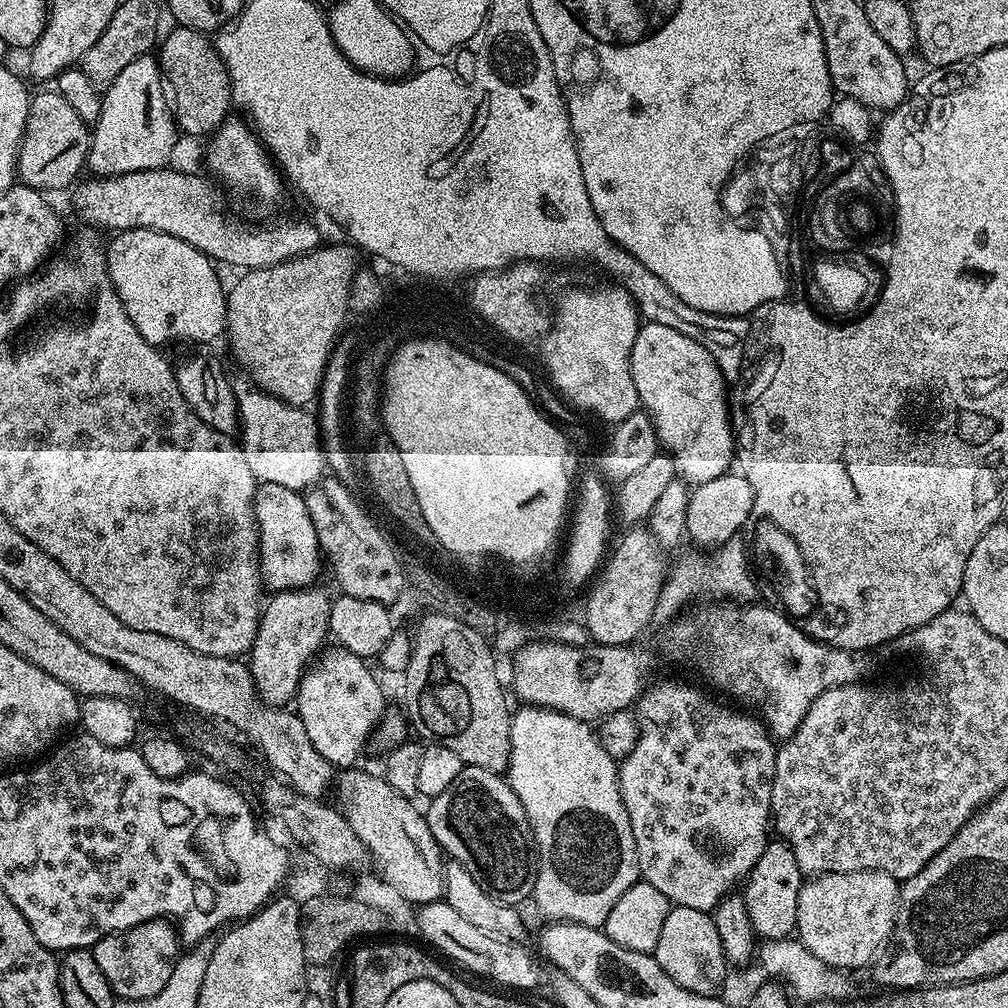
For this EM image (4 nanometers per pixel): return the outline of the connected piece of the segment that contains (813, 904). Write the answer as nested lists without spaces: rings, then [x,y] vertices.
[[[827,872],[805,879],[798,894],[795,935],[828,968],[864,968],[892,939],[898,882],[885,872]]]

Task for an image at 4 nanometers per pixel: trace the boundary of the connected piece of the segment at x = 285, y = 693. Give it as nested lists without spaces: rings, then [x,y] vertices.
[[[316,587],[275,593],[271,597],[273,600],[263,605],[260,625],[250,649],[250,669],[256,693],[267,705],[288,706],[295,701],[300,680],[310,661],[329,639],[328,623],[333,597],[328,596],[326,589]]]

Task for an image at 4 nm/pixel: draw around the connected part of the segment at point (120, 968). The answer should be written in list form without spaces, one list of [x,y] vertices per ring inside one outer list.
[[[163,919],[142,922],[130,930],[110,934],[98,941],[90,951],[94,962],[98,962],[98,970],[106,974],[106,982],[110,982],[113,997],[145,1000],[154,998],[154,994],[158,994],[162,986],[170,982],[170,974],[174,974],[182,944],[175,927]]]

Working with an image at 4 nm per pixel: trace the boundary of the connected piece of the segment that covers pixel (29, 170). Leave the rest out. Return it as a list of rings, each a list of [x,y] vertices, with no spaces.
[[[55,90],[40,92],[28,101],[26,130],[20,143],[20,153],[16,159],[16,174],[19,183],[29,188],[64,188],[75,185],[76,175],[85,171],[88,162],[90,126],[80,117],[78,110],[62,98]]]

